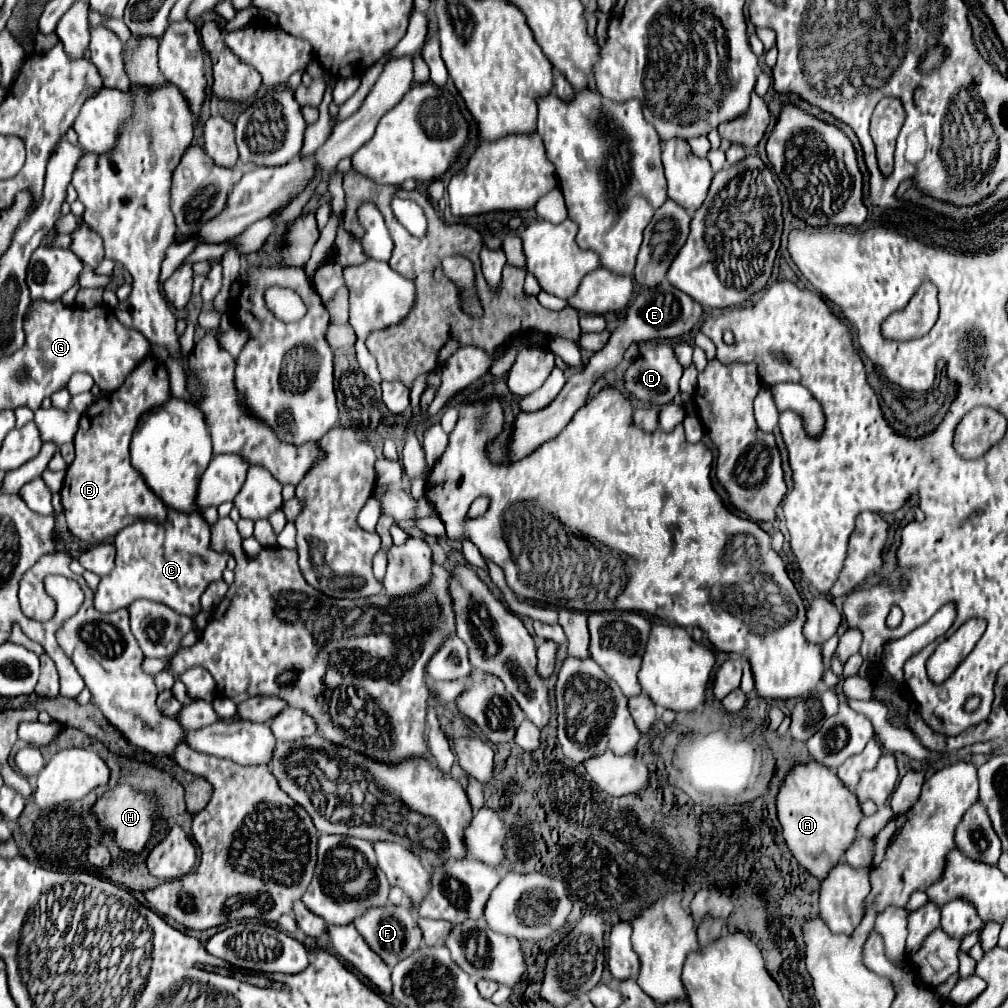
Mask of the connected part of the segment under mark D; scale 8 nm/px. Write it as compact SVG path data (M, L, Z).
M668 342L658 344L656 348L648 348L646 352L642 352L624 372L624 390L626 394L642 400L642 402L650 402L652 406L664 406L670 404L676 394L678 394L678 380L682 376L682 366L676 362L672 346Z

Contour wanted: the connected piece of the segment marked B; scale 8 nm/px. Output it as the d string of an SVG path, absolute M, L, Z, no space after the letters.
M150 356L134 368L116 392L94 402L80 418L80 428L74 436L76 460L68 466L60 490L66 524L76 538L88 544L98 544L114 538L122 528L136 520L166 520L168 508L158 496L154 496L154 492L150 492L142 474L130 464L130 440L140 416L150 408L166 404L170 396L168 372L158 358Z

